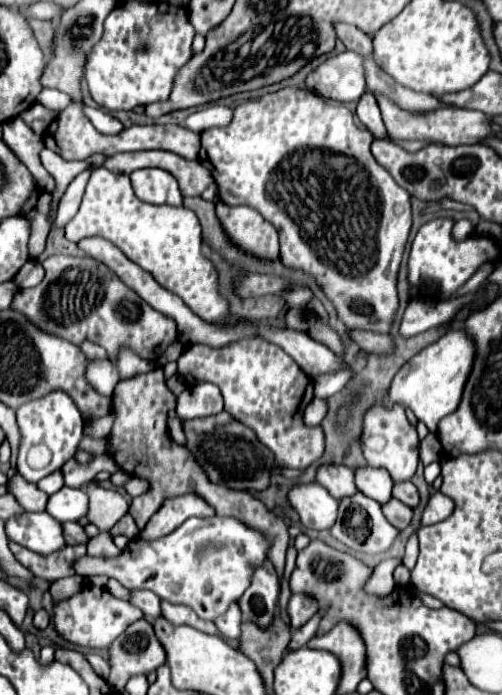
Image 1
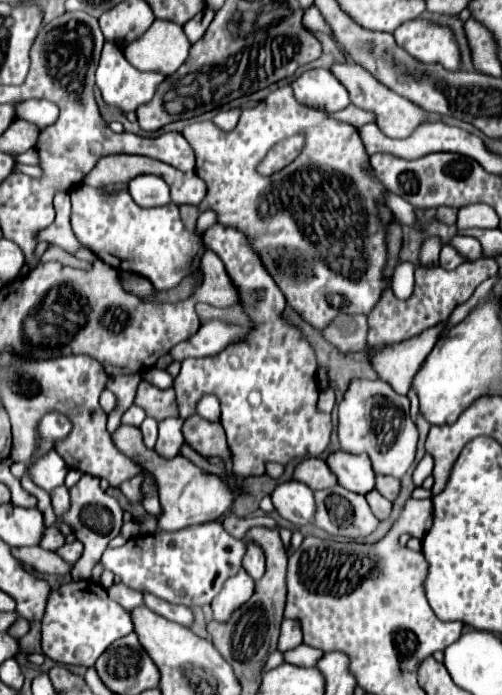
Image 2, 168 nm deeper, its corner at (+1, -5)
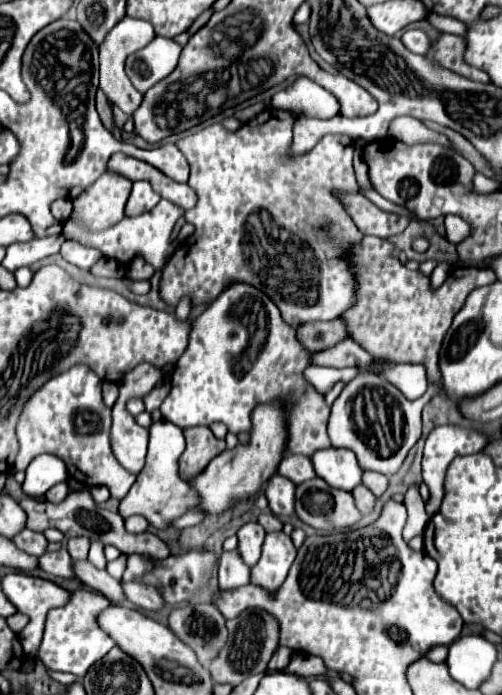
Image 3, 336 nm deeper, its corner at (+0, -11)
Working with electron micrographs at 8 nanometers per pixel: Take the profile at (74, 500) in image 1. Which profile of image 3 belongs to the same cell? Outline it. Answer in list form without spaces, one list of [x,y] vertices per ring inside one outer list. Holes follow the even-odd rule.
[[[57,483],[55,487],[51,487],[51,491],[45,493],[45,497],[47,497],[47,501],[51,501],[51,503],[59,503],[59,501],[63,501],[63,499],[67,497],[67,493],[69,493],[67,483]]]

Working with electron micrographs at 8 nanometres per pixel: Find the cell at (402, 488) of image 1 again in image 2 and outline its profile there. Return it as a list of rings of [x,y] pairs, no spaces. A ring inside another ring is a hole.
[[[378,475],[376,477],[376,489],[390,501],[396,501],[398,493],[400,493],[400,481],[394,479],[394,477],[384,477],[384,475]]]

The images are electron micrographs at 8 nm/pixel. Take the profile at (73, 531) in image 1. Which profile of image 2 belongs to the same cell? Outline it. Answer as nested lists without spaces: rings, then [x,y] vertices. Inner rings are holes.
[[[52,525],[52,527],[48,527],[46,529],[46,533],[44,533],[44,537],[42,537],[42,543],[40,543],[40,547],[44,547],[44,549],[48,549],[48,551],[56,551],[58,547],[62,547],[66,543],[66,537],[62,535],[62,531],[58,529],[58,525]]]

